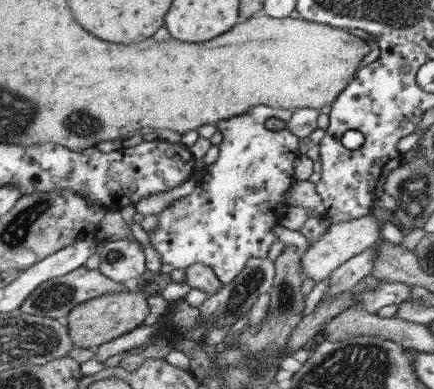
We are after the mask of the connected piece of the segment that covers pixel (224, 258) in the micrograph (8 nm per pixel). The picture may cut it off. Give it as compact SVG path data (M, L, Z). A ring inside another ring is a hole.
M256 106L244 114L238 114L230 120L224 120L218 124L217 130L222 132L223 141L219 146L219 157L209 166L205 168L203 173L195 177L196 183L193 188L193 192L190 196L177 200L177 203L170 205L166 210L161 212L158 222L158 227L155 232L150 234L149 242L151 246L158 252L160 261L164 264L170 264L173 268L182 268L182 270L187 270L190 266L194 266L194 263L202 262L206 266L210 265L210 268L214 269L214 272L219 276L219 279L223 282L224 285L228 285L230 282L234 282L238 277L241 276L242 270L246 268L246 262L250 258L267 258L272 250L272 246L280 240L278 234L276 234L276 228L280 226L280 220L278 220L278 214L284 214L286 208L288 208L288 202L286 202L286 194L288 190L294 186L294 183L297 181L297 176L295 173L295 162L300 154L300 138L293 133L289 128L289 122L294 116L294 111L284 110L280 108L274 108L272 106Z

